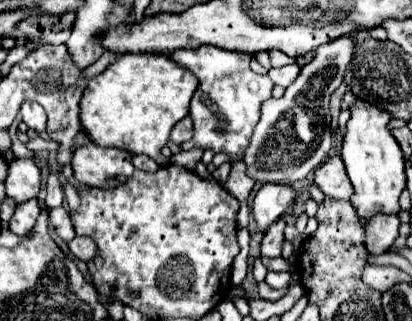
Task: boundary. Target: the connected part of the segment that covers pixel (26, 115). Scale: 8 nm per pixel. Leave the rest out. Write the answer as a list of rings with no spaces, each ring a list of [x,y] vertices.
[[[25,102],[25,104],[21,106],[21,118],[23,118],[23,122],[25,122],[29,128],[33,128],[33,130],[37,130],[37,132],[43,132],[43,130],[45,130],[45,110],[43,110],[39,104],[35,104],[35,102]]]

